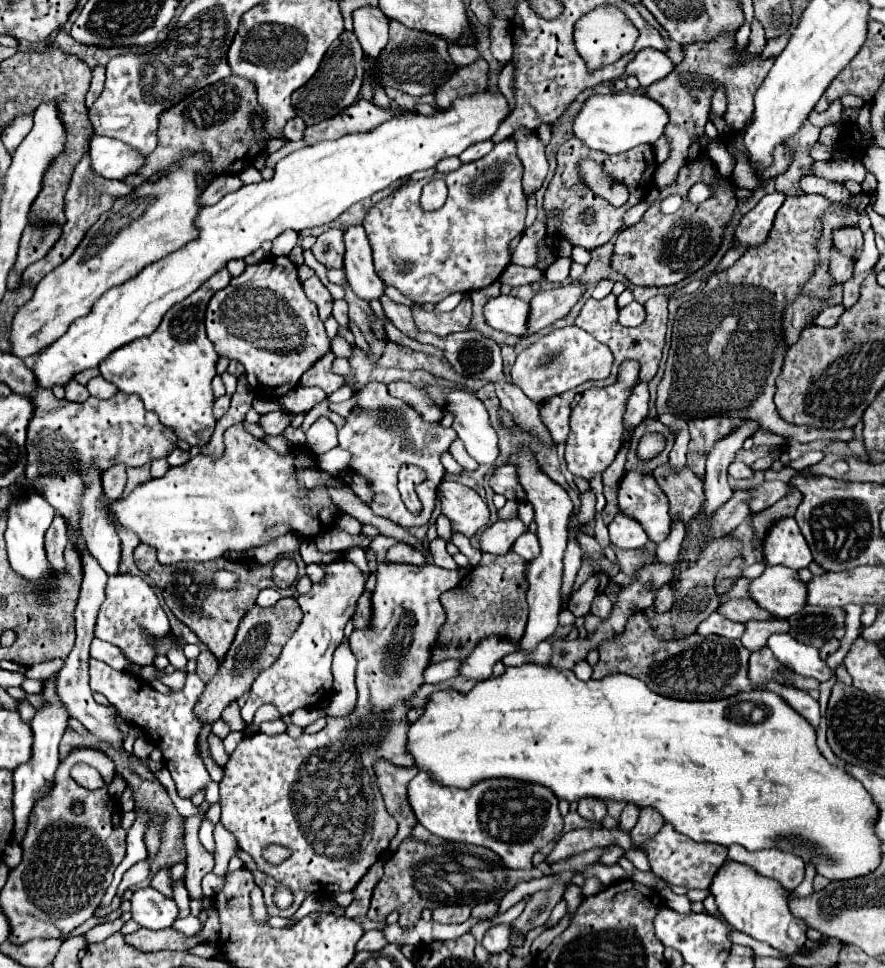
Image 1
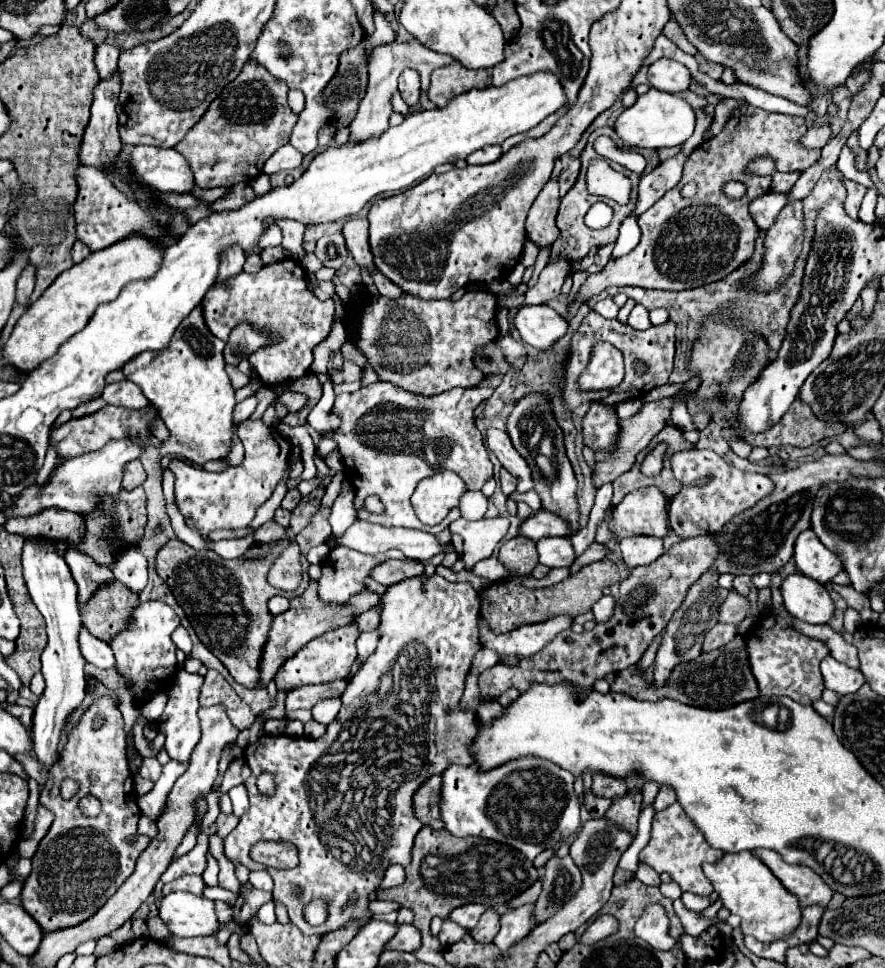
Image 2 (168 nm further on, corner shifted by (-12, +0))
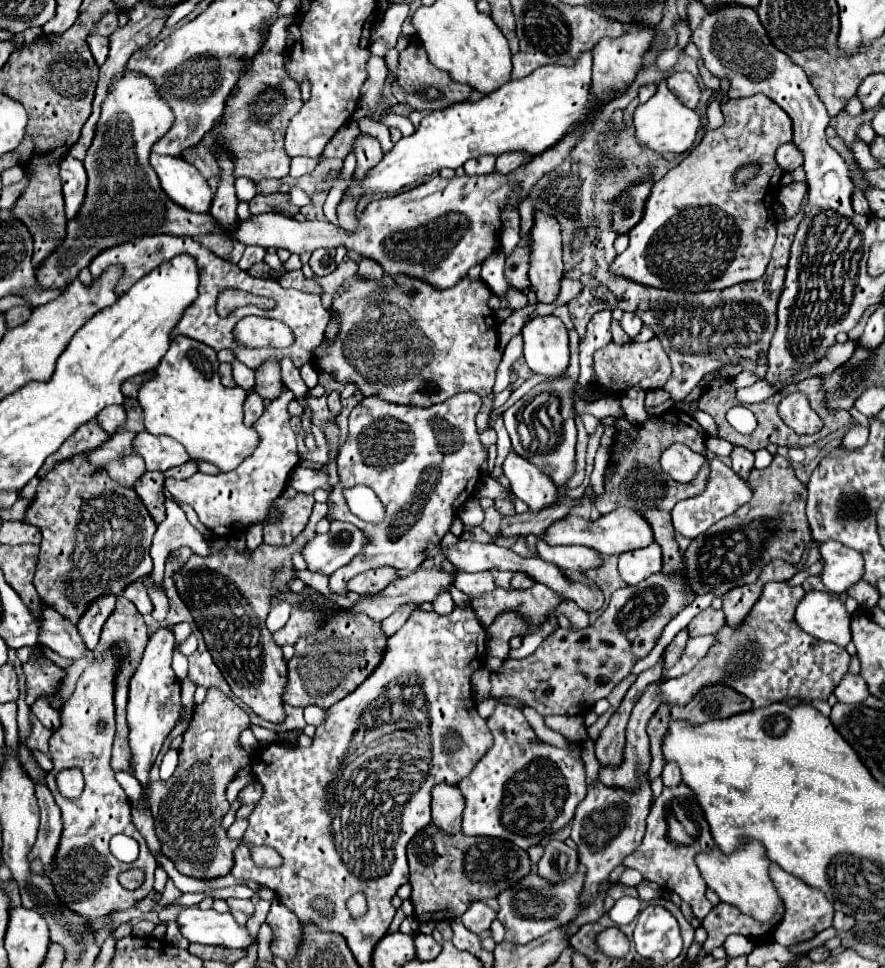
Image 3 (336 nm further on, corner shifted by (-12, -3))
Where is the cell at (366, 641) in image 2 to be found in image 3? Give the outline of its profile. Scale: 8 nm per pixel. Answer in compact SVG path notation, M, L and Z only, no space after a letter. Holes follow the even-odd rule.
M415 605L413 607L401 607L399 611L395 611L391 617L387 617L387 619L383 619L381 621L381 631L383 631L383 635L393 635L405 621L407 621L407 615L411 615L411 611L413 609L417 609Z

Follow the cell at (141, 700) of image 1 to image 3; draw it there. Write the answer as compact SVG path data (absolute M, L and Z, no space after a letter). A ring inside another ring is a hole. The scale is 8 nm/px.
M249 783L247 787L243 787L243 789L239 791L237 801L239 801L241 805L251 805L251 803L255 803L255 801L259 799L259 795L261 795L259 783Z

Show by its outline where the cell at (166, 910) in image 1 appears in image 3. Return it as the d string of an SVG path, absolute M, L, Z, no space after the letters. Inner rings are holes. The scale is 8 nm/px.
M199 905L183 907L177 915L181 935L191 943L221 945L245 949L253 943L249 931L239 927L231 913L217 913L215 909L201 909Z

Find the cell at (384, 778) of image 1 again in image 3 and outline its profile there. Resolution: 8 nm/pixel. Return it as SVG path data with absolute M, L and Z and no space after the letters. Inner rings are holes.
M437 783L431 791L431 817L443 833L459 833L463 813L463 795L455 785Z

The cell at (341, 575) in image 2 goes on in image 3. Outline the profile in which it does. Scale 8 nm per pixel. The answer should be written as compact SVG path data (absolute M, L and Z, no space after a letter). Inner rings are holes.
M471 391L467 393L457 393L449 397L443 403L431 405L431 407L417 407L417 405L399 405L399 403L389 403L383 401L377 395L363 397L351 411L349 415L349 435L339 449L339 477L341 485L333 489L331 501L333 501L333 517L343 519L359 529L365 531L369 545L365 547L363 555L357 555L351 563L345 567L337 569L329 577L329 589L333 595L347 595L347 583L373 567L383 567L391 565L403 573L417 571L419 565L425 561L423 549L429 543L439 543L443 535L451 529L453 519L457 517L459 507L473 495L475 487L479 485L481 473L483 473L483 463L487 461L487 447L479 441L477 429L475 429L475 415L479 413L483 405L483 399ZM355 485L367 485L371 487L381 503L387 509L387 517L383 523L367 523L355 517L349 511L349 505L343 497L343 487L355 487Z

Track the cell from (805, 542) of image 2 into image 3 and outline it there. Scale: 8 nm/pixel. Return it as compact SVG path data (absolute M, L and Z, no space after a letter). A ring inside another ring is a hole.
M825 541L819 545L823 571L821 583L831 593L845 593L851 585L855 585L863 575L863 557L859 551L843 547L835 541Z

